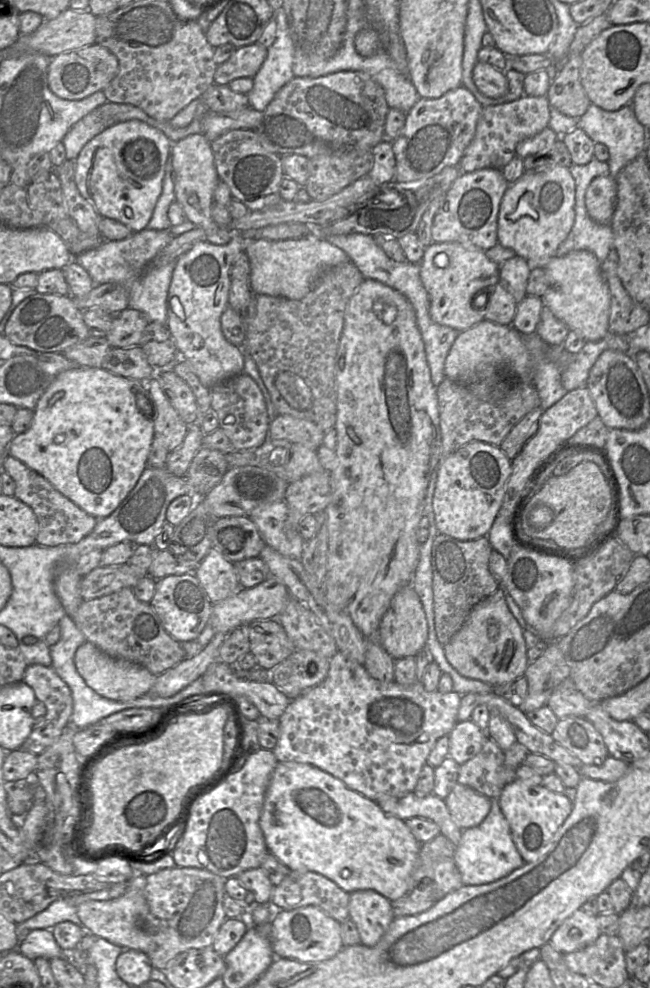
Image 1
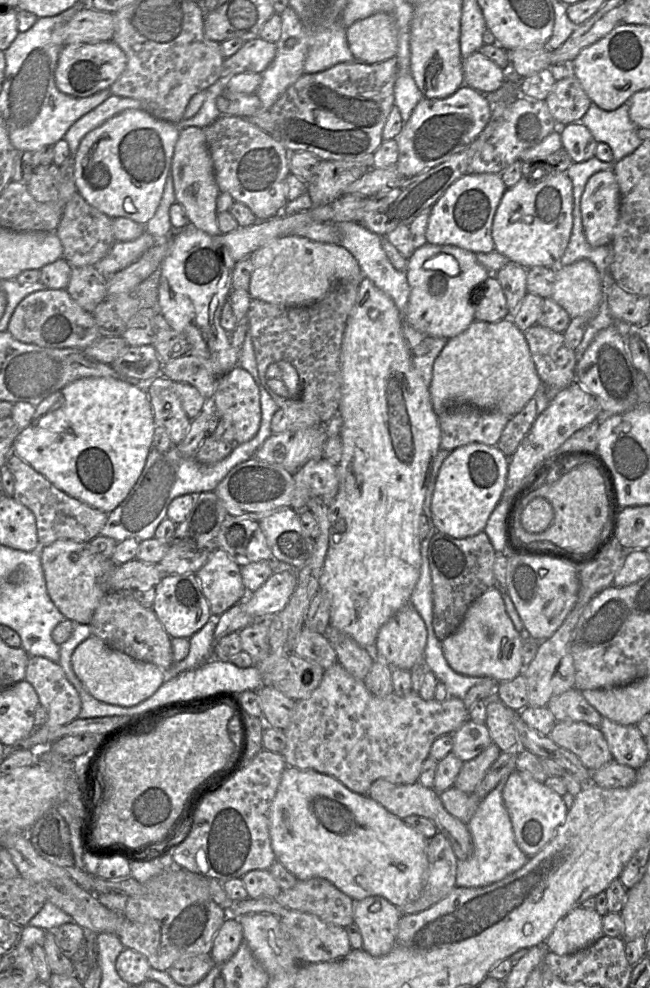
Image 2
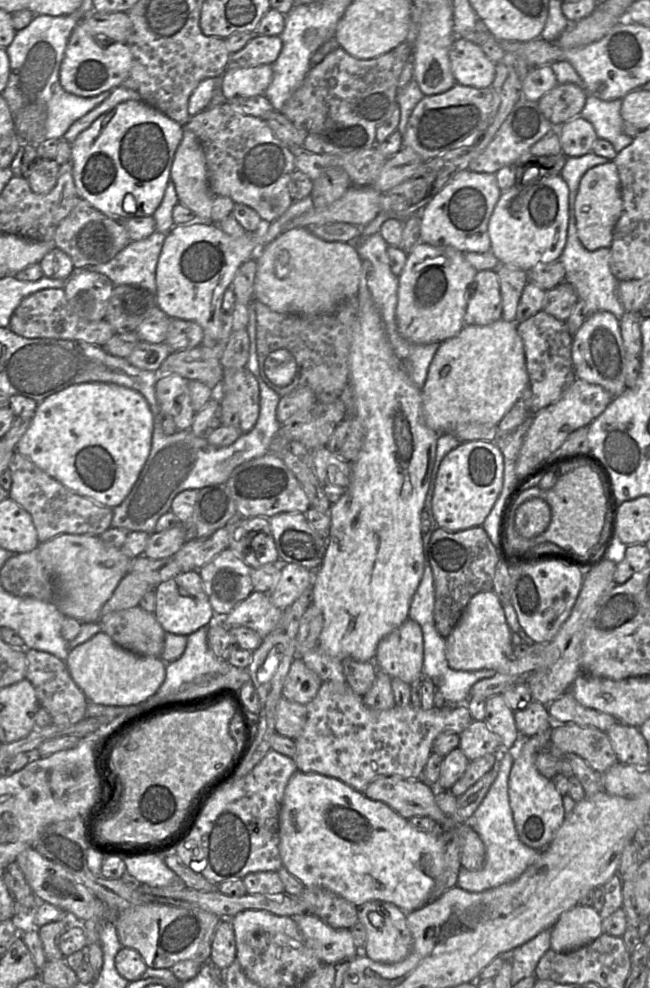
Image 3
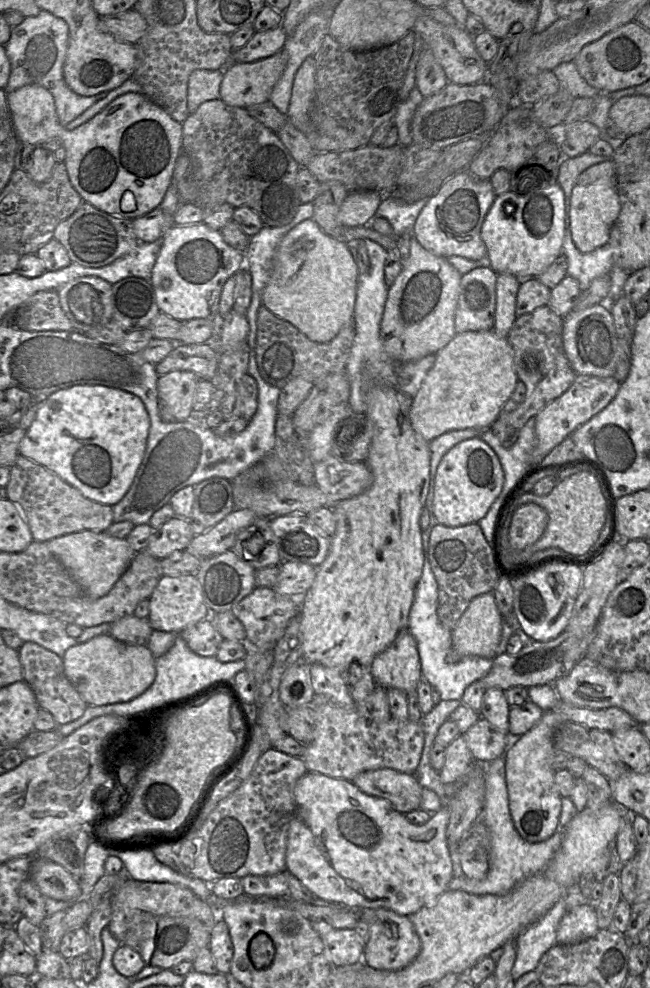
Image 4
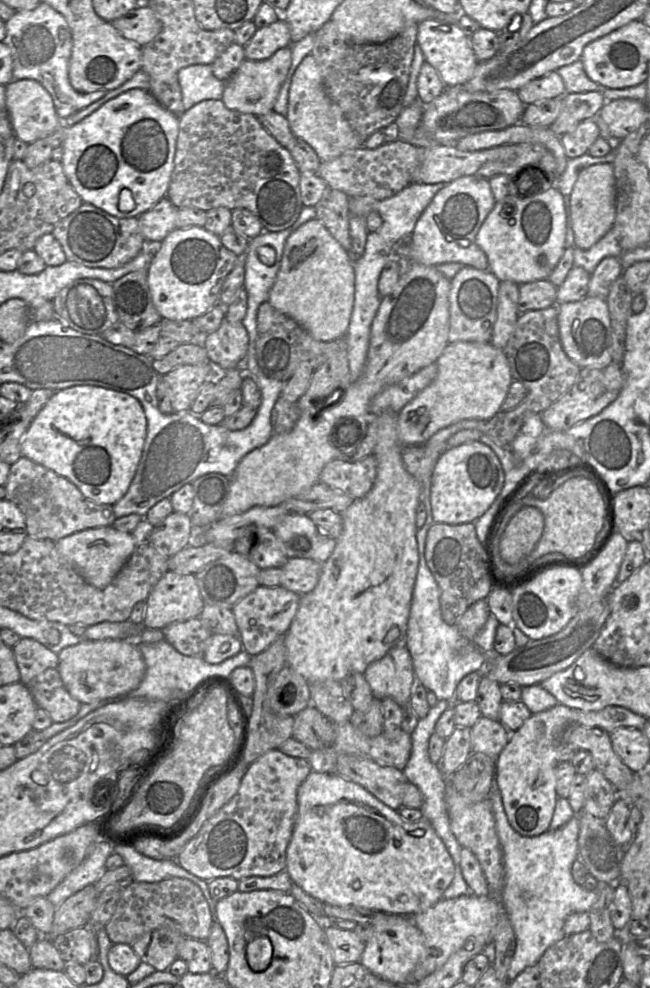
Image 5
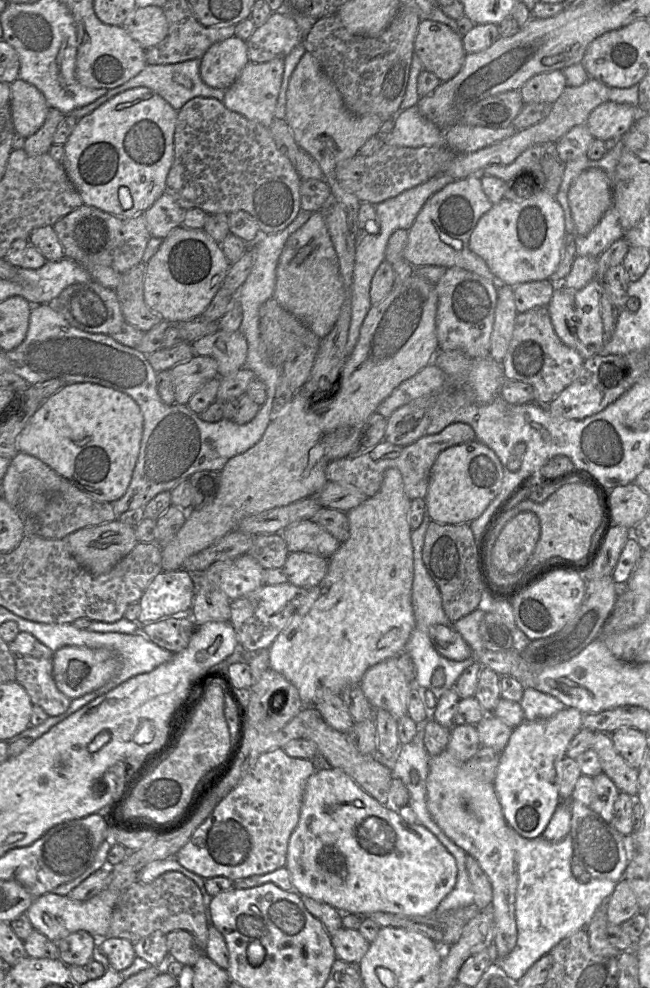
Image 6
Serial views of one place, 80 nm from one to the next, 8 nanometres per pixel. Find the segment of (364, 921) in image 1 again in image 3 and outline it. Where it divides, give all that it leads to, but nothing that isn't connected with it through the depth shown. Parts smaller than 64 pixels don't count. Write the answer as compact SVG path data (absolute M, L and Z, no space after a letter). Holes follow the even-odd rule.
M369 901L357 907L358 922L366 929L367 939L363 954L374 962L394 964L404 960L412 948L412 935L407 926L407 913L392 903Z

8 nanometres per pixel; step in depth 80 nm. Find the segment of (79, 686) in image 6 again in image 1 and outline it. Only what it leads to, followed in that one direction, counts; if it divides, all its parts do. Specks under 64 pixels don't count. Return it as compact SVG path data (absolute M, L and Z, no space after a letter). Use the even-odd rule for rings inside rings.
M89 641L76 650L74 663L78 673L91 689L100 696L113 701L131 701L147 694L158 677L139 664L105 654Z

